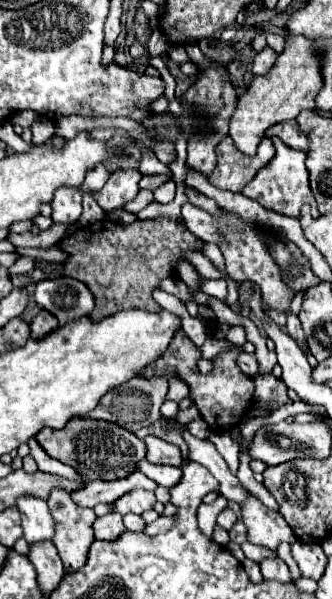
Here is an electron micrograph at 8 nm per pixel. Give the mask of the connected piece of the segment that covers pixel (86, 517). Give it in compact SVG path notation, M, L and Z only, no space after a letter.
M55 488L47 496L49 512L55 520L53 542L59 550L64 568L76 572L83 566L83 556L89 550L93 538L93 520L97 518L91 508L83 508L73 502L71 492Z

